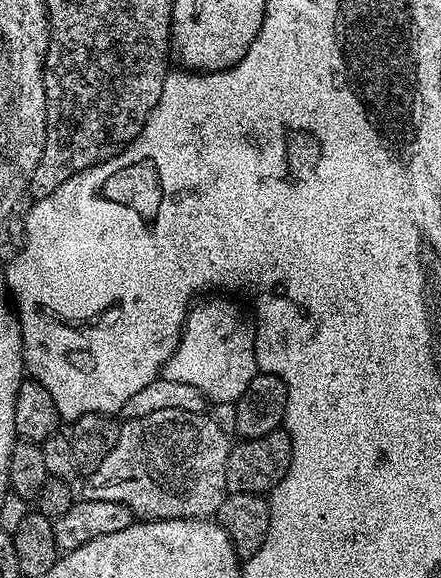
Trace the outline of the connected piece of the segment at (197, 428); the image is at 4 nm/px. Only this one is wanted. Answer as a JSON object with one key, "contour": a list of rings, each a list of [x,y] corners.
{"contour":[[[154,411],[154,415],[142,415],[142,419],[128,419],[121,424],[118,443],[114,451],[102,459],[98,471],[87,474],[83,500],[126,503],[137,518],[145,521],[191,521],[193,519],[212,519],[216,513],[212,505],[222,507],[228,496],[226,483],[226,463],[230,440],[224,429],[208,417],[207,412],[194,411]]]}

